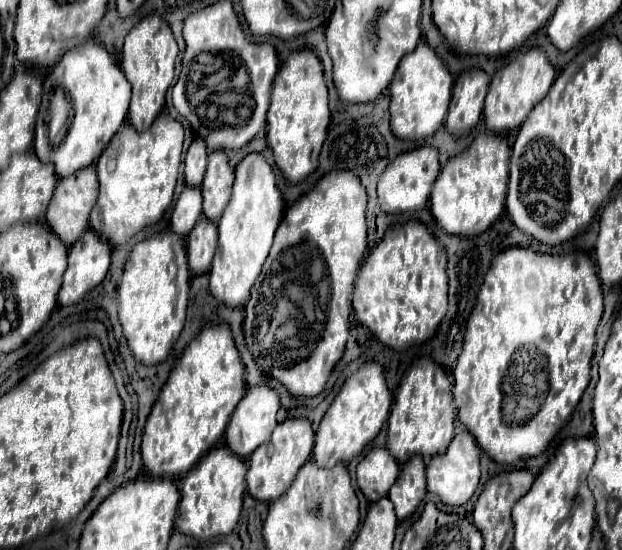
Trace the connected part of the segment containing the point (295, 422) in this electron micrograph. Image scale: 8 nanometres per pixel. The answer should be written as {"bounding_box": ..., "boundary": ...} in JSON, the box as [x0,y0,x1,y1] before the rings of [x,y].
{"bounding_box":[247,418,313,502],"boundary":[[[287,418],[275,426],[269,442],[261,444],[249,458],[247,490],[253,498],[271,502],[279,498],[293,482],[297,470],[311,458],[313,450],[313,426],[307,418]]]}

